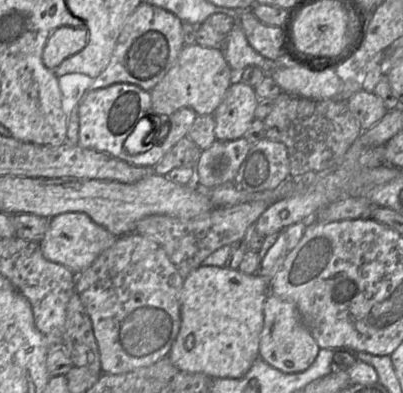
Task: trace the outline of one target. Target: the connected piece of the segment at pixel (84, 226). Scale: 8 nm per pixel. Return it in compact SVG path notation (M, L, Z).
M67 212L49 219L47 231L39 246L46 259L61 264L78 275L87 269L104 250L111 247L116 239L114 234L96 224L88 215Z

